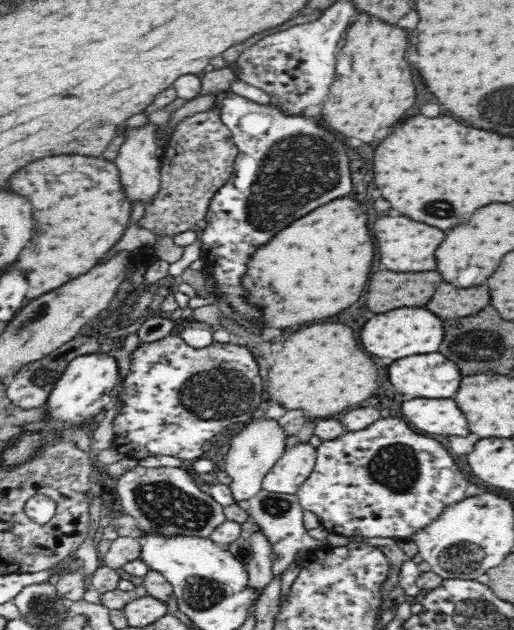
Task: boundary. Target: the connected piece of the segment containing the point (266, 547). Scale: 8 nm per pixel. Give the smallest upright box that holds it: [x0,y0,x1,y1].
[245,530,274,592]

